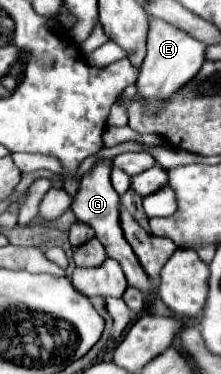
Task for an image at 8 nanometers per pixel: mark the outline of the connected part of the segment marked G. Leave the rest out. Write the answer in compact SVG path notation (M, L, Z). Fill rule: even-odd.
M103 160L103 164L95 164L93 170L81 178L79 190L77 190L77 194L75 194L77 198L73 200L71 210L75 212L75 216L77 216L79 222L83 222L83 224L87 224L87 226L91 226L91 228L95 230L95 238L105 246L109 258L115 258L115 260L121 264L121 268L123 268L123 272L125 272L125 276L127 276L127 280L129 280L129 286L135 286L135 288L143 290L143 294L147 294L147 296L153 298L149 312L157 312L157 314L161 314L161 316L173 316L173 312L171 312L169 308L165 308L163 302L157 298L155 288L153 288L149 276L143 272L143 268L141 268L141 264L139 264L135 252L131 250L129 242L127 242L125 236L123 236L121 222L119 222L121 202L119 202L119 194L117 194L117 192L113 190L113 186L111 186L109 172L111 172L111 160Z

